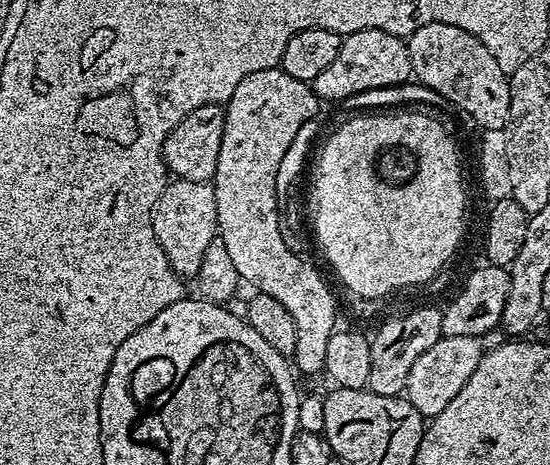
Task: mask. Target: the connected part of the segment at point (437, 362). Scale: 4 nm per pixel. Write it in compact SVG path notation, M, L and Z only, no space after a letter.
M467 335L441 336L435 343L435 347L427 347L419 359L411 367L411 375L407 375L404 396L409 398L415 411L419 411L422 417L432 419L463 391L467 379L475 375L475 367L479 367L483 352L482 342L476 337Z

